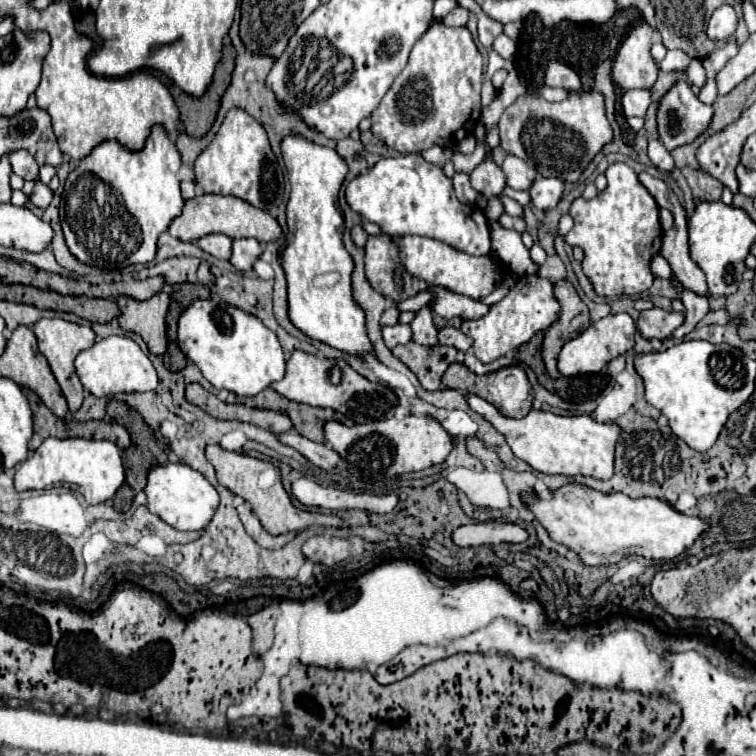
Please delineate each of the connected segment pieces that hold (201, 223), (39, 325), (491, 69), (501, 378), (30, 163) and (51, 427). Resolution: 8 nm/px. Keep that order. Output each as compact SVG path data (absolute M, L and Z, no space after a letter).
M201 195L195 199L189 199L183 207L183 213L171 223L169 233L181 241L195 243L197 239L209 235L209 233L223 233L231 239L243 239L243 237L253 237L261 243L277 241L281 237L281 227L275 217L271 217L267 211L257 209L249 205L243 199L231 197L231 195Z
M41 319L35 323L33 327L33 333L37 337L37 343L39 343L39 351L45 355L45 359L49 361L49 367L57 379L57 383L61 385L63 389L63 395L69 403L69 411L75 413L81 403L83 403L83 387L81 387L81 381L75 373L75 357L83 351L83 349L89 349L95 341L95 333L91 331L91 327L85 327L85 325L77 325L77 323L69 323L65 319Z
M489 53L489 67L487 67L487 77L491 77L497 69L513 69L511 61L505 61L497 53Z
M503 367L485 375L483 381L483 399L495 405L501 411L501 415L521 419L531 411L533 389L521 367Z
M13 151L13 155L9 155L11 167L13 171L23 177L25 181L37 181L39 179L39 165L35 161L33 155L29 155L29 151Z
M27 387L23 389L29 405L31 405L31 411L33 411L33 437L29 441L29 449L35 451L47 437L57 437L57 439L65 439L67 437L67 427L65 427L65 421L57 419L41 401L39 397L29 391Z

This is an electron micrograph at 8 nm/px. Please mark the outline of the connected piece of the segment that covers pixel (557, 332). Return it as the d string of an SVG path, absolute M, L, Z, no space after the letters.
M567 279L555 283L555 299L561 305L561 317L553 327L549 327L549 331L545 331L543 339L543 361L553 379L561 377L557 371L557 355L561 347L589 327L589 309Z

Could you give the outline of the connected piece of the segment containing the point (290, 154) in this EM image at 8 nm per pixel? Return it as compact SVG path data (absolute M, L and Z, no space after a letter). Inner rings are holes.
M301 135L283 137L281 153L291 183L287 203L289 235L285 249L281 251L281 265L289 285L289 319L315 341L351 355L353 351L369 351L369 339L365 339L365 313L353 303L351 293L353 259L341 241L343 215L337 197L347 175L347 163L337 151L307 141ZM323 273L341 275L333 285L319 285L315 277Z

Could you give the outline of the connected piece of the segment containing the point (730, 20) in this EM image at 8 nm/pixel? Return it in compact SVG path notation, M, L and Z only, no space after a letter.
M721 5L709 21L707 35L713 41L725 41L735 33L735 27L737 27L737 15L735 15L733 7L731 5Z

